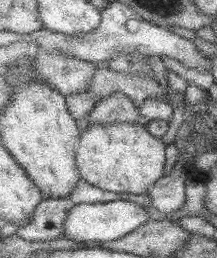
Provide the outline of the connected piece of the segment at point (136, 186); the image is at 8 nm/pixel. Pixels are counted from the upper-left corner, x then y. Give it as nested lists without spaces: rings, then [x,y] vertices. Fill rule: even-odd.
[[[112,122],[91,124],[82,133],[77,145],[77,165],[82,180],[117,194],[146,194],[164,177],[167,163],[167,145],[152,136],[147,126],[137,123]]]

